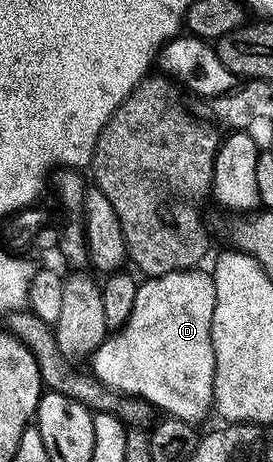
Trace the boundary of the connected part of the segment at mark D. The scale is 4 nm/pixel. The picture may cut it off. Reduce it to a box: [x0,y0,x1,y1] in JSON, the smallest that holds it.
[92,270,216,425]

